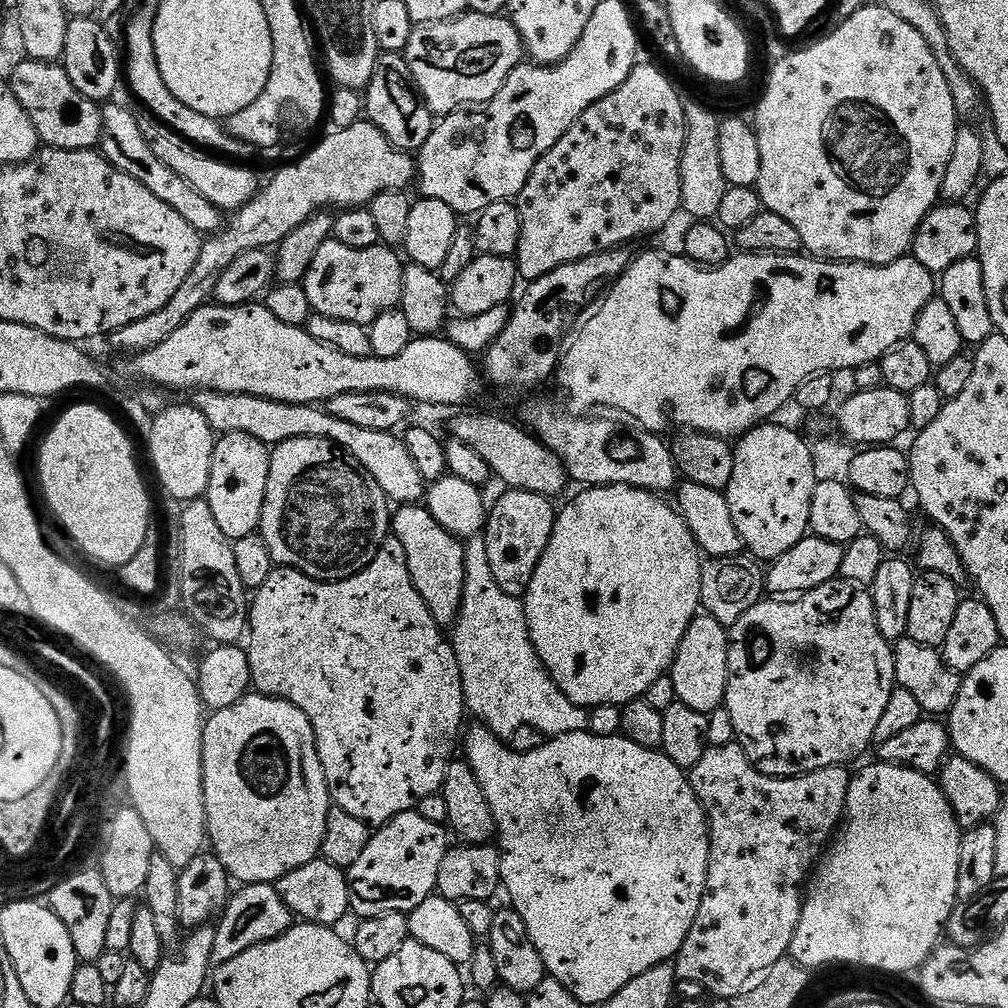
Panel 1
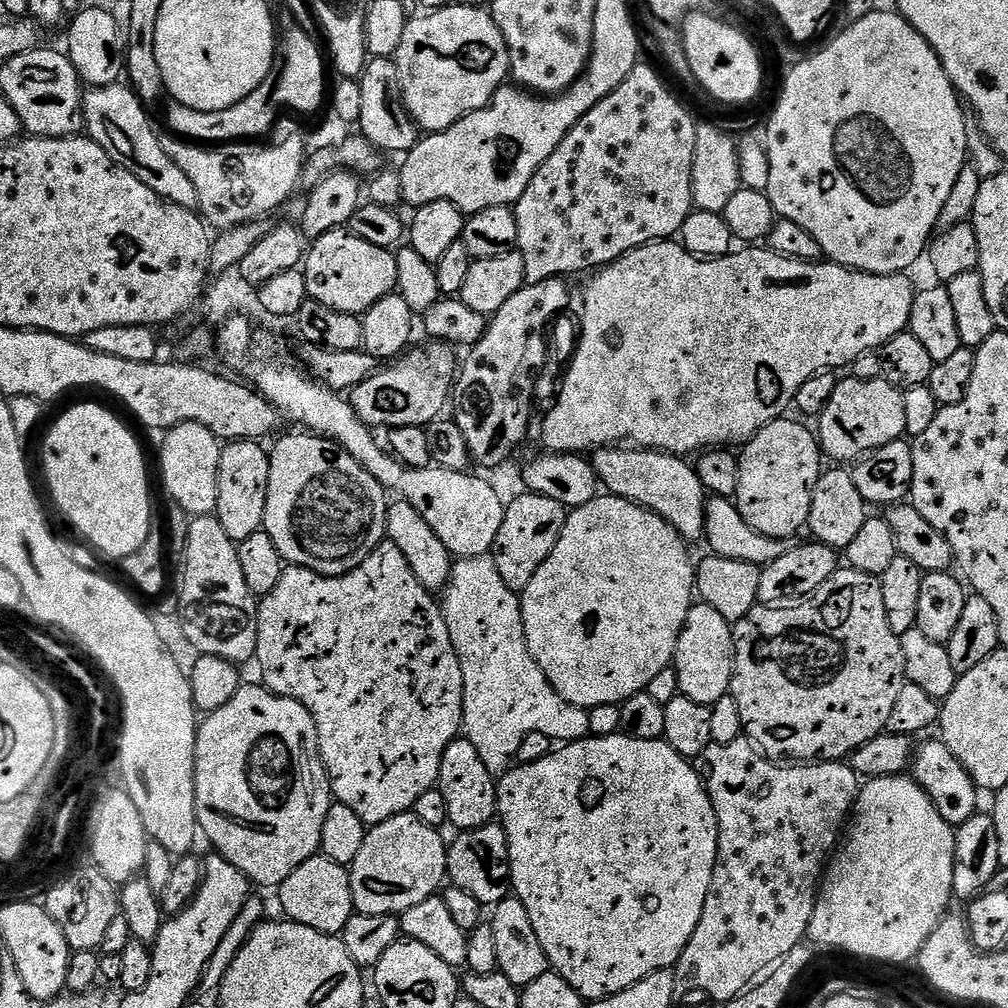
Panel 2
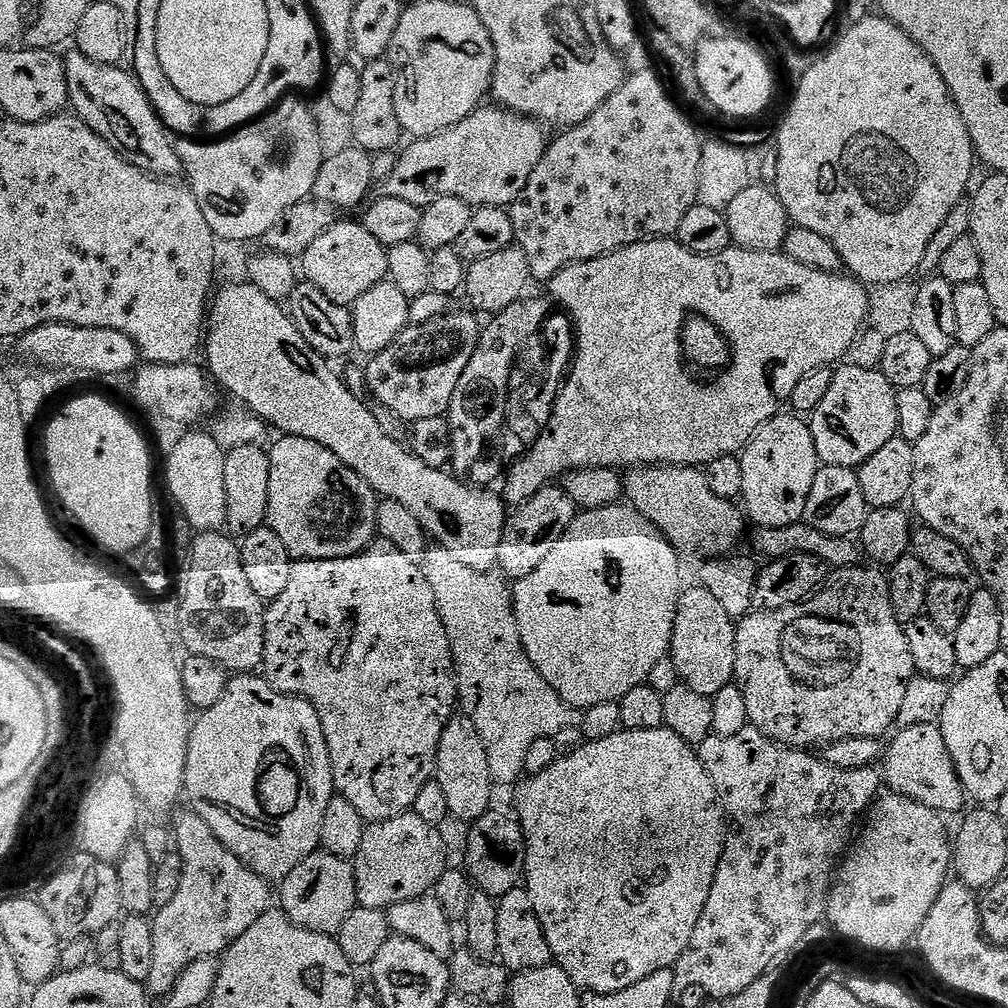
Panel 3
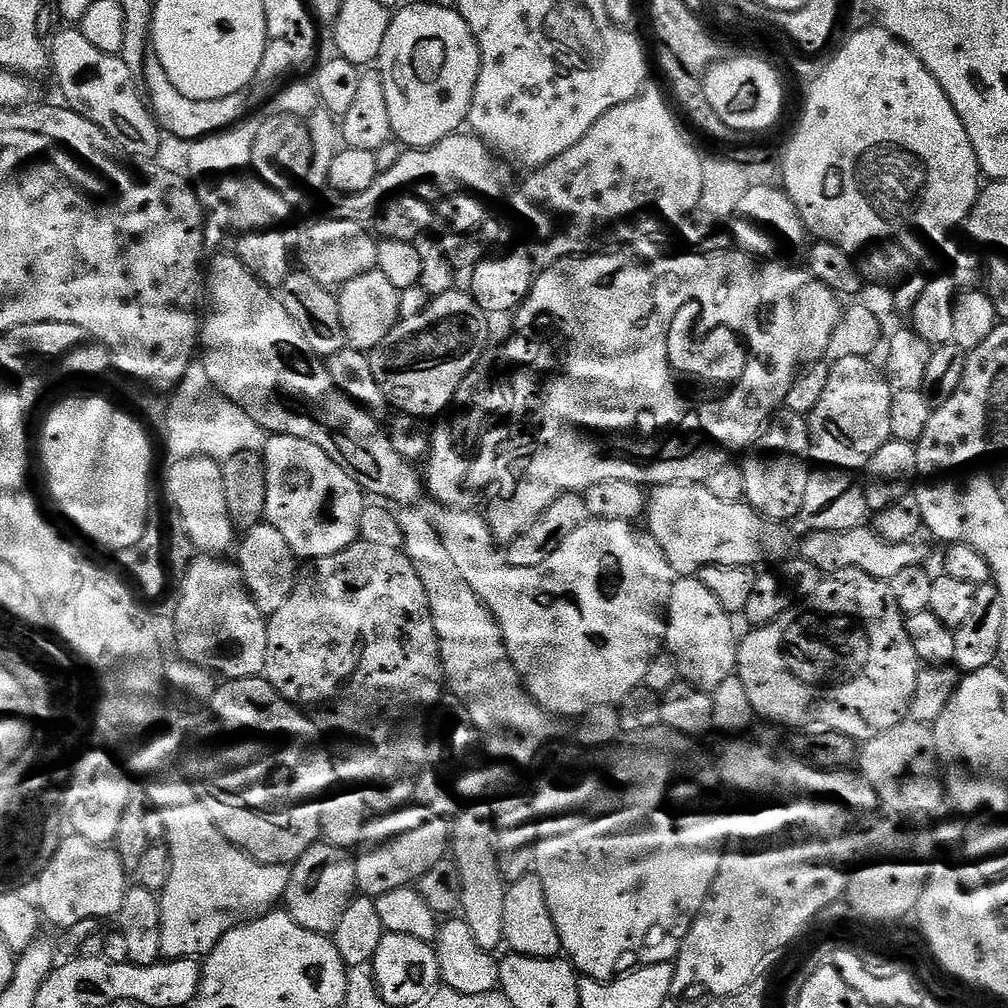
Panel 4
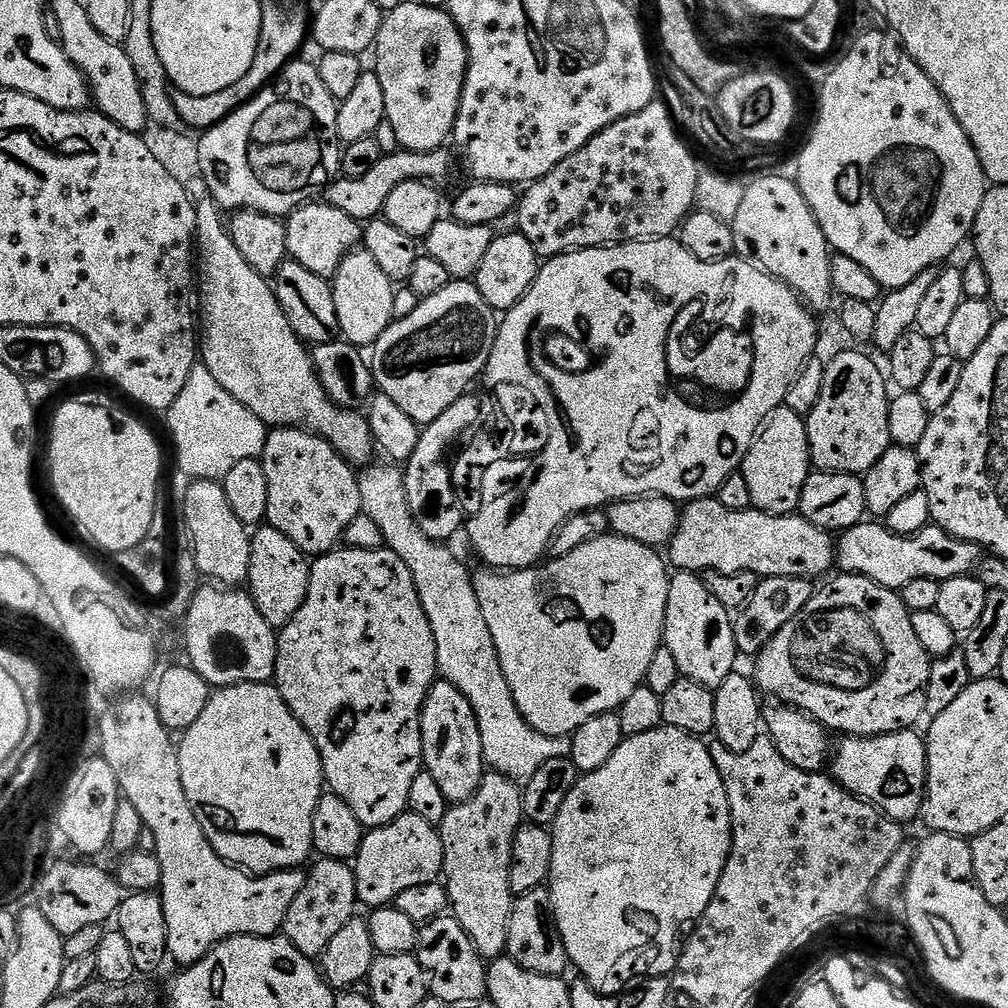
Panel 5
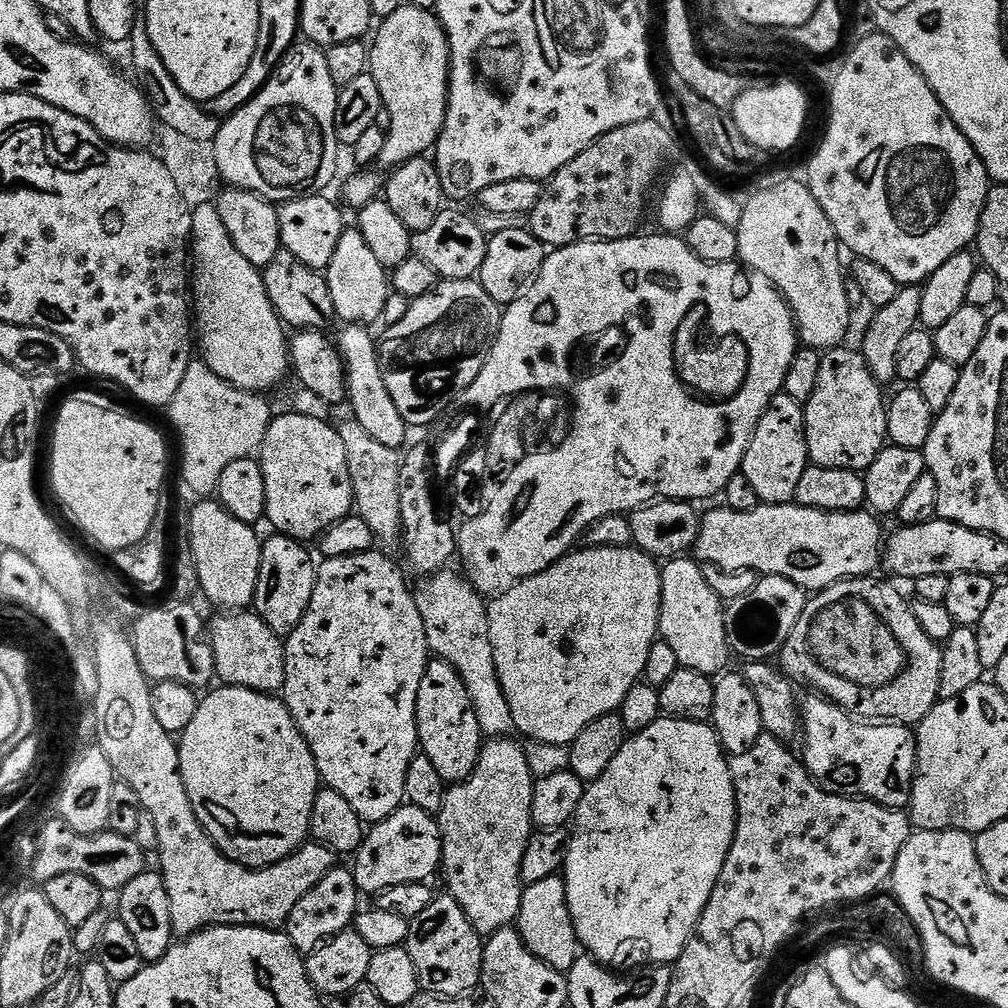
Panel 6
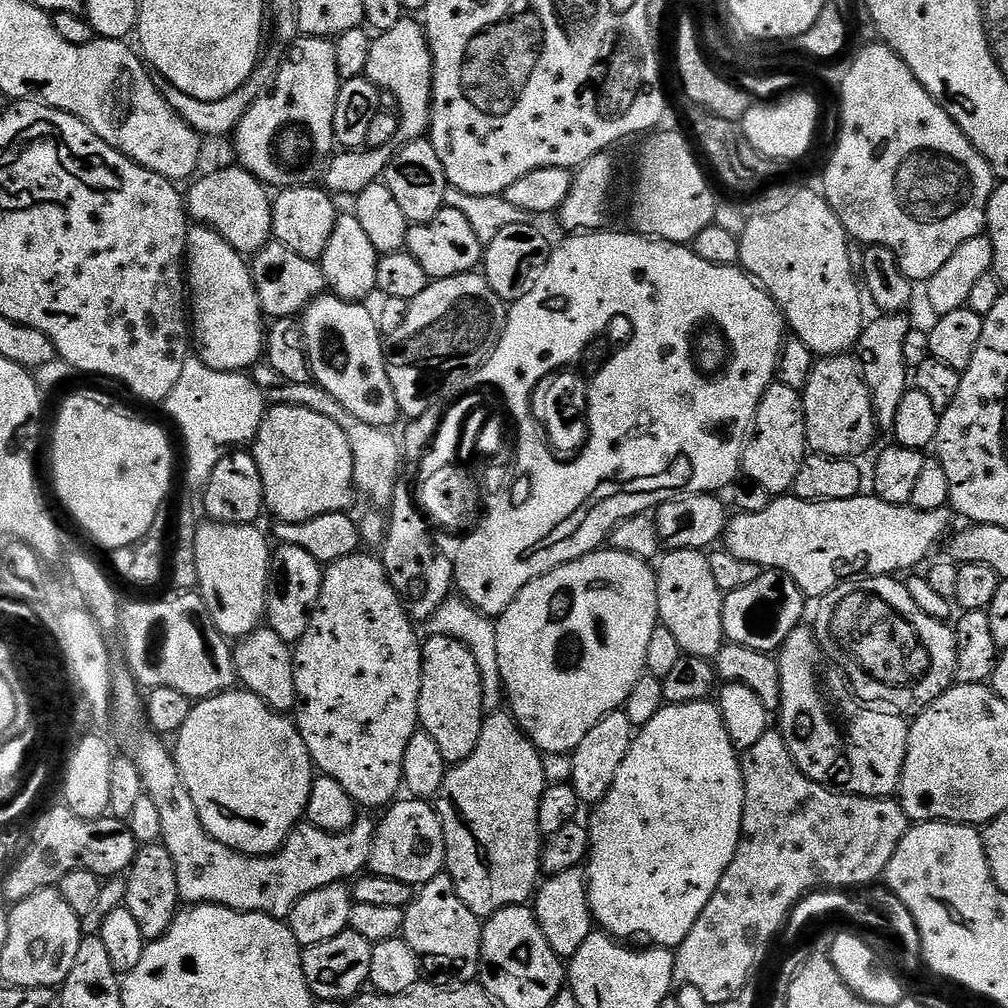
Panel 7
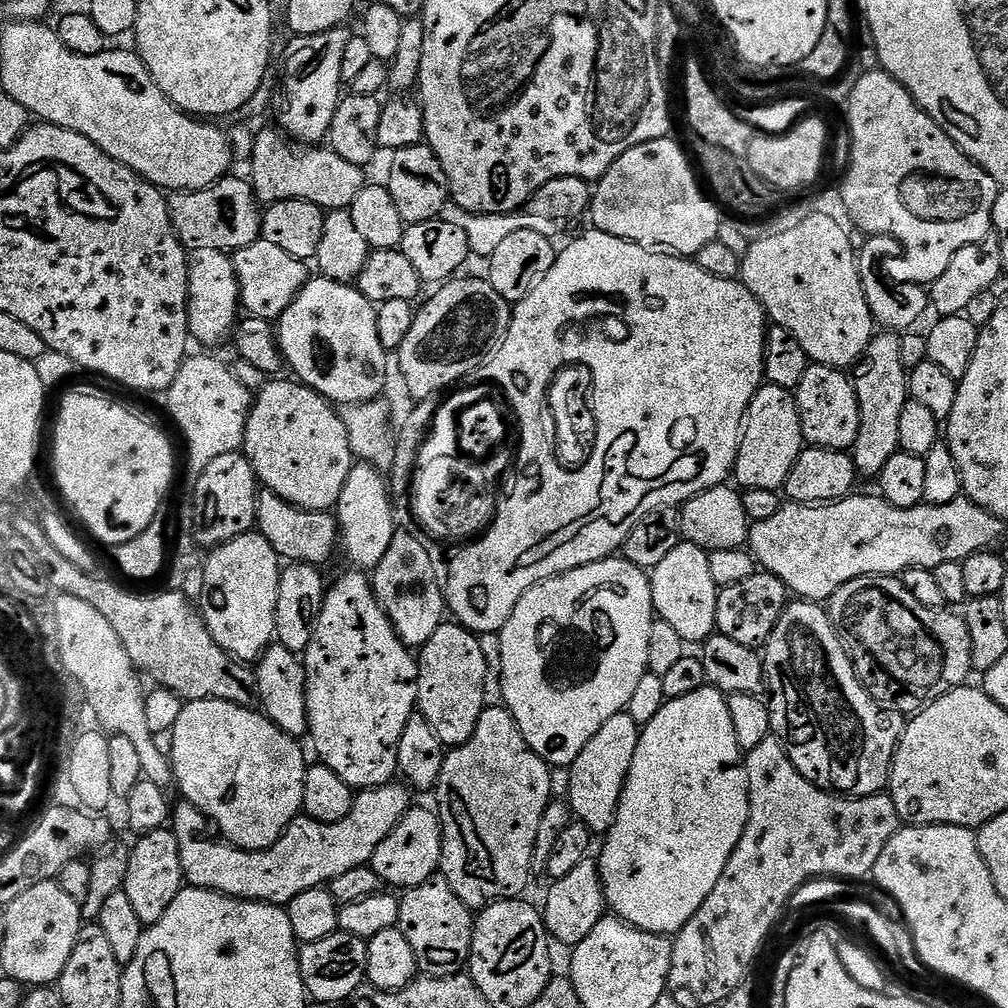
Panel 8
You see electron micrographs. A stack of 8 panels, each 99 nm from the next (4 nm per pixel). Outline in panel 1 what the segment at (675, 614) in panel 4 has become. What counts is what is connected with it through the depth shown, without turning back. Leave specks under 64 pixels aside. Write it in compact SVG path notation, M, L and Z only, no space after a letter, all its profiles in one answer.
M707 614L697 615L686 630L678 646L670 675L674 682L677 701L690 710L711 714L724 703L728 685L728 634L729 629Z

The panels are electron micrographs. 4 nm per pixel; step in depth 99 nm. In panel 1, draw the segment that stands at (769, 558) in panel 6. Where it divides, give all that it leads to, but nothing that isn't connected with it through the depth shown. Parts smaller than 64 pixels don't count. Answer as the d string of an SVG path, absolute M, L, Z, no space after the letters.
M536 404L528 412L531 431L562 462L562 466L573 481L580 486L603 486L605 484L621 484L631 488L641 488L647 492L668 494L677 487L678 469L672 456L671 447L663 444L661 437L655 432L635 430L636 432L620 432L612 420L591 420L588 416L567 416L564 412L555 412L548 404Z

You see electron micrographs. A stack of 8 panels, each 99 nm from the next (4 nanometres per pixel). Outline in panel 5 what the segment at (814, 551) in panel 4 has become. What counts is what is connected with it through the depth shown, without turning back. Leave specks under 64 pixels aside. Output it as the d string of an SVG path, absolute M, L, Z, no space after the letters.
M861 522L839 533L835 563L844 574L869 576L874 582L893 590L906 586L914 578L949 580L967 576L979 565L982 549L950 535L945 528L929 526L913 536L894 534L883 523Z

